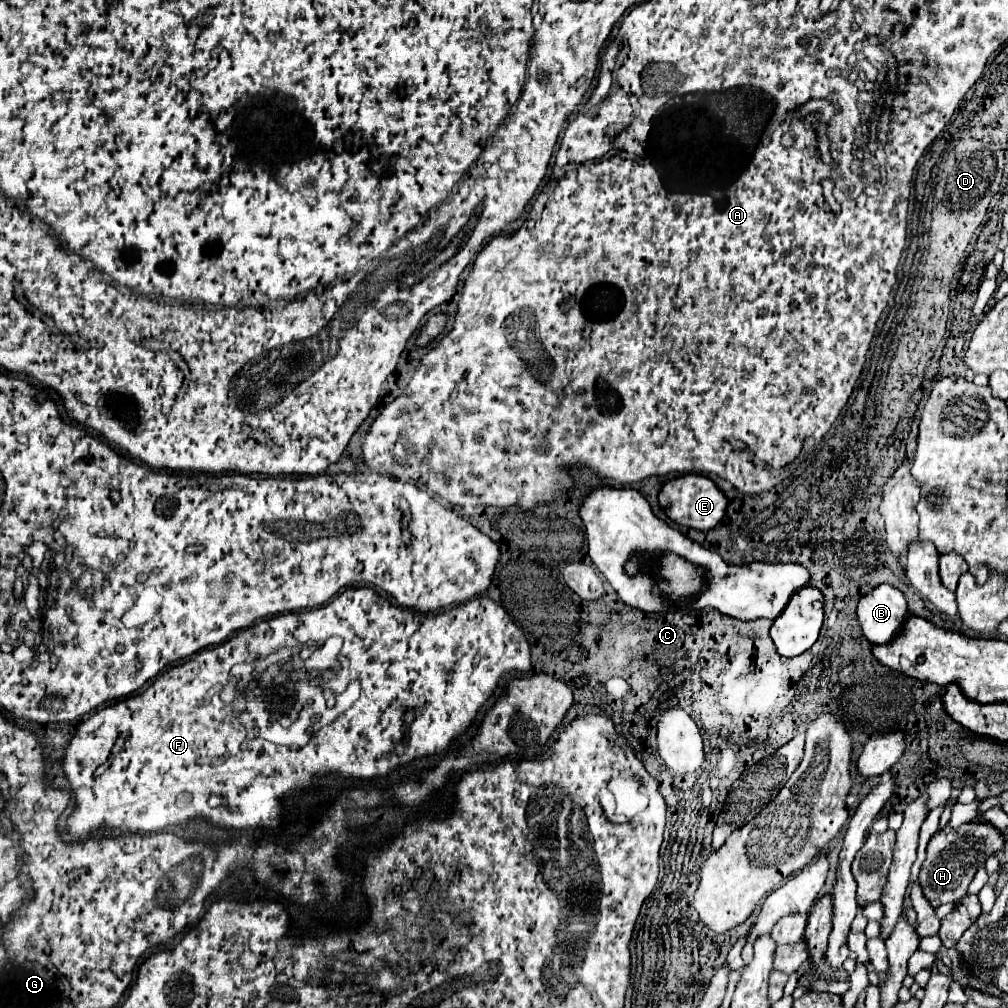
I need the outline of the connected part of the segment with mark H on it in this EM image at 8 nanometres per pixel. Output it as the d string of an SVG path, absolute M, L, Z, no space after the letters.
M970 821L958 829L950 827L948 823L944 829L934 833L934 837L928 843L926 861L922 863L922 871L920 871L920 887L924 891L924 897L934 907L958 901L960 897L966 895L966 887L974 879L976 871L984 867L990 855L1000 853L1004 845L1006 845L1004 833L994 825L990 825L988 821L976 821L976 823Z

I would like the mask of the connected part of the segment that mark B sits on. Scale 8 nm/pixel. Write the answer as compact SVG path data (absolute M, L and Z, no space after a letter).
M882 583L864 595L858 601L856 613L864 637L876 645L892 641L908 617L904 595L888 583Z

